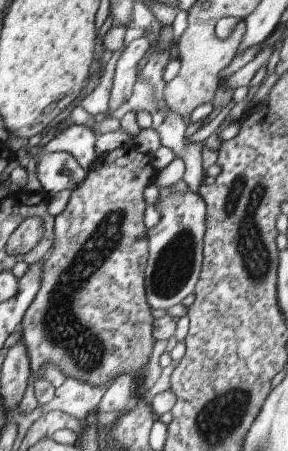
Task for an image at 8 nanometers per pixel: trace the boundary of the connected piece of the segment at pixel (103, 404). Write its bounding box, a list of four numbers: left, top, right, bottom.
[95,374,135,414]

